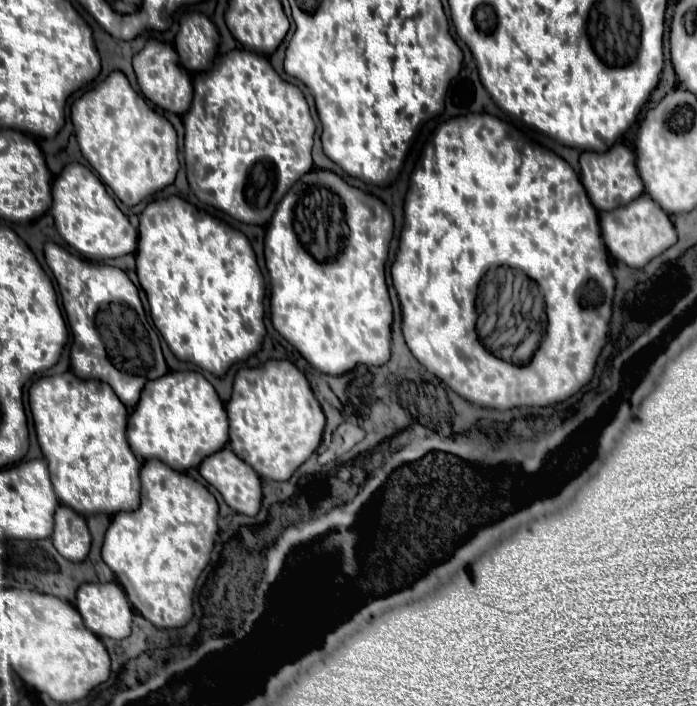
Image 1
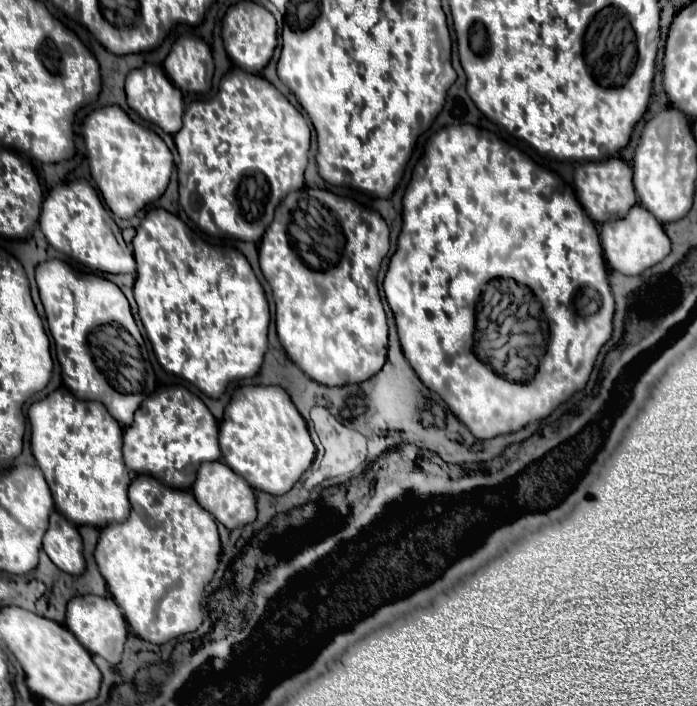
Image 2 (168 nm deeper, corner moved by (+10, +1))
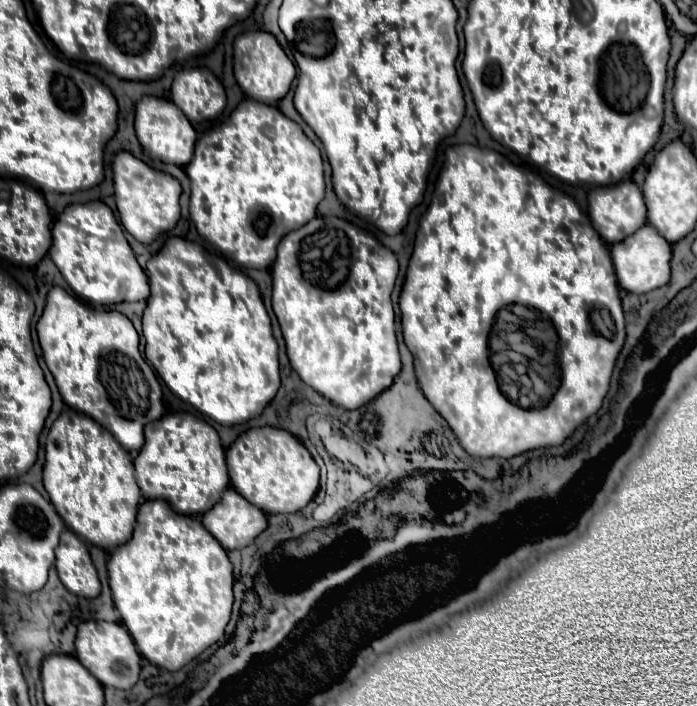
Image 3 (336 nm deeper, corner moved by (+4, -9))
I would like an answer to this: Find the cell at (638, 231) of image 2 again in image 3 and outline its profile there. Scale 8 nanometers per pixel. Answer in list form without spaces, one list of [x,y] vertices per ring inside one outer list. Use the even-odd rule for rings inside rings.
[[[650,224],[642,226],[634,236],[628,236],[626,240],[610,246],[614,270],[618,276],[620,288],[632,294],[646,294],[660,286],[664,286],[670,280],[670,258],[672,258],[672,246],[658,234],[658,230]]]

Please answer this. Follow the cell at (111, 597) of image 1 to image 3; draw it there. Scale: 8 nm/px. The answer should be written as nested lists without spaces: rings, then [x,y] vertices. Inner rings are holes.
[[[84,622],[78,626],[76,636],[76,658],[78,662],[102,684],[116,690],[132,690],[140,680],[140,654],[122,624],[114,622]]]

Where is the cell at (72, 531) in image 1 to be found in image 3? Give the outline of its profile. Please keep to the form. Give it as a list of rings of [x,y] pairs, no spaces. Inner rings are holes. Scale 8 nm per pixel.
[[[72,530],[62,532],[54,566],[68,592],[82,598],[96,598],[100,594],[100,580],[88,546]]]

